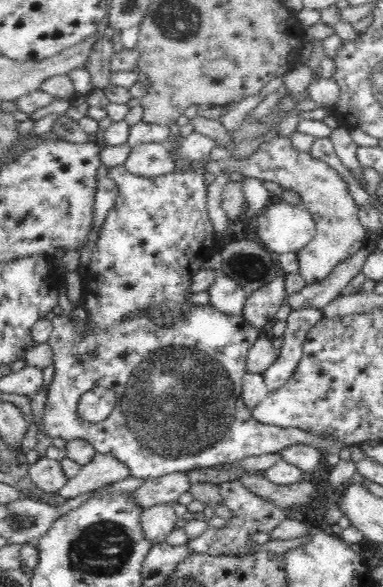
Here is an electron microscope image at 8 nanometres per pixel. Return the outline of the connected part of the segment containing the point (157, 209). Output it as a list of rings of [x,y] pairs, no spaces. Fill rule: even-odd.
[[[204,158],[201,160],[195,160],[193,161],[194,163],[192,164],[192,167],[185,172],[177,172],[173,171],[172,173],[166,174],[166,175],[161,175],[158,177],[151,177],[151,178],[145,178],[145,177],[140,177],[139,175],[134,175],[133,173],[130,173],[126,168],[125,165],[121,166],[116,166],[116,167],[111,167],[109,168],[109,173],[108,177],[114,180],[117,183],[118,189],[118,194],[117,197],[114,201],[114,206],[108,211],[108,214],[104,220],[104,223],[101,226],[100,232],[98,233],[98,238],[96,240],[96,246],[92,249],[92,253],[90,255],[90,262],[86,267],[86,275],[83,276],[83,302],[84,302],[84,308],[87,311],[87,314],[91,317],[91,320],[94,322],[93,326],[95,326],[95,329],[91,329],[91,331],[88,331],[86,329],[86,325],[84,325],[85,322],[79,322],[76,321],[77,323],[71,323],[67,321],[67,318],[60,315],[60,316],[51,316],[51,324],[53,324],[53,331],[51,334],[51,337],[48,339],[48,344],[51,346],[51,349],[53,350],[53,366],[54,366],[54,375],[52,382],[50,384],[50,388],[48,389],[48,396],[46,403],[44,405],[44,414],[43,414],[43,419],[44,419],[44,431],[46,435],[51,436],[52,438],[54,437],[61,437],[61,439],[64,439],[66,442],[72,439],[81,439],[89,442],[89,444],[93,445],[93,447],[96,449],[96,453],[100,454],[111,454],[115,456],[121,463],[124,463],[128,468],[129,468],[129,473],[131,477],[134,477],[135,479],[147,479],[147,480],[152,480],[158,477],[161,477],[162,475],[165,474],[170,474],[173,472],[185,472],[185,471],[190,471],[192,469],[196,469],[199,466],[203,467],[211,467],[211,466],[216,466],[216,465],[222,465],[222,464],[233,464],[236,461],[239,461],[240,459],[243,458],[248,458],[251,456],[257,456],[257,455],[263,455],[263,454],[275,454],[278,453],[279,450],[282,450],[283,448],[292,446],[293,444],[309,444],[315,448],[317,448],[319,451],[325,450],[327,452],[327,455],[330,453],[338,453],[344,448],[348,447],[350,448],[353,445],[346,445],[346,443],[336,443],[334,439],[327,439],[324,437],[324,435],[321,435],[320,433],[313,433],[312,431],[303,431],[302,429],[299,429],[298,427],[279,427],[279,426],[274,426],[274,425],[267,425],[263,424],[253,416],[251,416],[251,410],[245,405],[245,402],[242,399],[242,377],[247,373],[247,364],[246,364],[246,357],[247,357],[247,352],[249,351],[249,348],[255,343],[255,340],[263,333],[263,331],[259,331],[255,326],[249,324],[247,322],[247,319],[243,316],[239,316],[236,318],[232,318],[229,315],[226,315],[225,313],[222,313],[221,311],[218,311],[216,307],[213,307],[211,305],[206,305],[206,306],[195,306],[189,304],[189,294],[191,293],[191,287],[192,287],[192,277],[202,269],[202,265],[206,262],[206,260],[209,259],[209,256],[211,255],[211,252],[215,249],[217,249],[217,243],[216,243],[216,237],[215,237],[215,232],[214,232],[214,227],[213,227],[213,222],[210,220],[210,217],[208,216],[208,207],[207,207],[207,188],[208,185],[205,184],[205,173],[209,171],[209,169],[205,168],[205,165],[207,163],[212,163],[213,167],[213,162],[208,158]],[[151,305],[157,305],[155,307],[155,311],[150,312],[150,313],[157,313],[159,314],[160,312],[167,312],[168,310],[174,310],[177,313],[179,313],[179,321],[177,321],[174,324],[171,324],[170,326],[157,326],[149,321],[150,317],[148,317],[148,314],[142,315],[142,316],[134,316],[131,317],[130,320],[124,320],[126,316],[129,315],[134,315],[134,312],[137,312],[138,309],[147,309]],[[101,386],[107,389],[111,389],[114,391],[114,394],[116,395],[116,402],[114,403],[114,408],[112,409],[112,412],[109,414],[109,417],[107,419],[101,420],[100,422],[97,423],[88,423],[85,422],[81,417],[78,417],[77,413],[77,407],[78,407],[78,401],[81,399],[81,395],[84,393],[87,393],[87,391],[91,391],[92,389],[95,389],[95,387]]]

